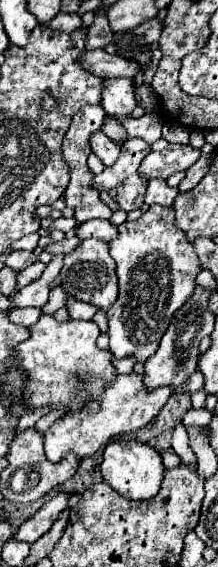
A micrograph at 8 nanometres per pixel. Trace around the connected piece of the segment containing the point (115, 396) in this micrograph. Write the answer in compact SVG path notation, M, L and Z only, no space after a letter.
M117 375L117 383L113 383L113 387L109 387L109 391L105 391L99 401L89 401L89 407L85 407L81 415L65 415L65 419L59 419L49 427L49 431L45 433L45 457L51 463L59 463L61 459L65 459L67 453L73 453L77 459L91 457L101 445L117 439L123 433L145 427L159 413L169 397L169 387L147 391L139 375Z

